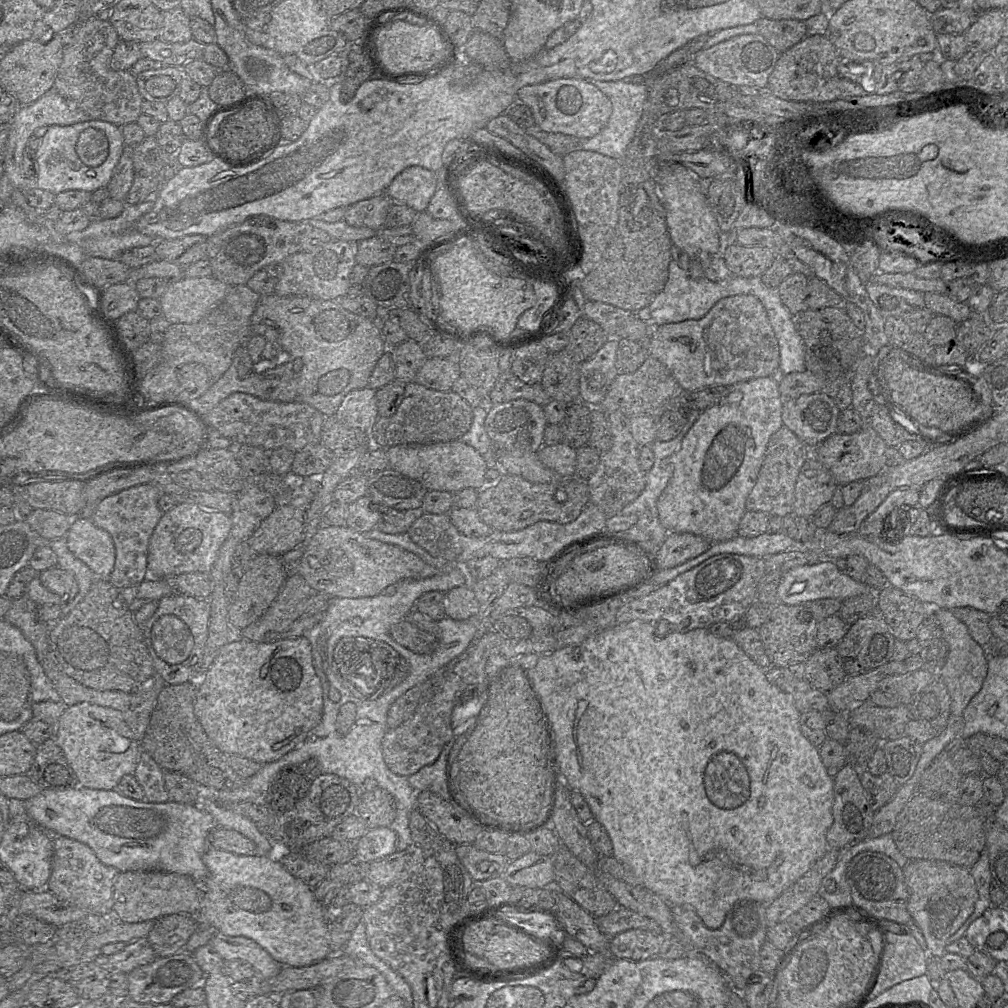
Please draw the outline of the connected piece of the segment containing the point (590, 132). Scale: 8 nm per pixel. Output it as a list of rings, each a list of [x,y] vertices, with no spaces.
[[[560,78],[526,85],[517,92],[517,99],[532,110],[536,126],[541,130],[577,138],[597,135],[606,126],[612,114],[609,98],[598,87],[582,79]]]

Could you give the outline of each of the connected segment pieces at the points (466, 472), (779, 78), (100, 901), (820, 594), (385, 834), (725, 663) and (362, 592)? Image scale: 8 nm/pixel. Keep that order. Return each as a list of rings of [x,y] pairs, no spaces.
[[[457,439],[421,445],[400,444],[386,449],[389,468],[419,481],[427,490],[456,492],[466,488],[483,489],[488,462],[472,446]]]
[[[826,35],[806,36],[801,42],[780,53],[769,76],[768,91],[783,100],[831,102],[842,99],[839,64],[842,58]]]
[[[56,836],[52,842],[51,874],[44,889],[59,900],[78,907],[86,913],[112,917],[113,883],[120,871],[103,864],[84,843],[65,836]]]
[[[822,562],[814,565],[794,567],[782,575],[778,586],[779,604],[800,605],[820,599],[844,601],[850,597],[869,592],[868,586],[841,572],[835,562]]]
[[[389,827],[370,828],[354,842],[354,857],[361,863],[379,860],[396,850],[396,833]]]
[[[634,620],[605,629],[590,636],[580,645],[568,646],[549,655],[539,655],[537,665],[529,672],[532,677],[534,693],[539,699],[545,719],[553,734],[553,764],[569,788],[577,790],[584,797],[593,813],[593,819],[601,823],[606,829],[613,844],[613,856],[625,866],[628,866],[641,879],[643,887],[660,896],[670,906],[690,905],[695,909],[706,927],[718,929],[724,923],[726,914],[737,901],[753,900],[764,904],[772,902],[788,887],[803,877],[811,866],[827,852],[826,833],[833,823],[834,780],[826,771],[819,749],[813,746],[802,734],[800,729],[801,713],[797,710],[792,696],[771,684],[767,680],[766,670],[758,666],[732,638],[717,637],[708,628],[694,629],[684,633],[675,632],[658,637],[655,635],[655,624]]]
[[[324,524],[307,541],[298,565],[298,574],[306,583],[329,598],[373,597],[398,582],[425,579],[438,573],[437,568],[398,546],[366,538],[348,526]]]

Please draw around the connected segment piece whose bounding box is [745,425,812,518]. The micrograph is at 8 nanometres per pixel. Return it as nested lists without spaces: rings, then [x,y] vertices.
[[[783,425],[769,439],[756,484],[746,500],[746,511],[764,512],[770,516],[782,518],[792,513],[797,477],[802,466],[811,456],[812,449]]]

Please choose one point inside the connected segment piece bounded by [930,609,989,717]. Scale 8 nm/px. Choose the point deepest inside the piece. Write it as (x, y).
(963, 672)

